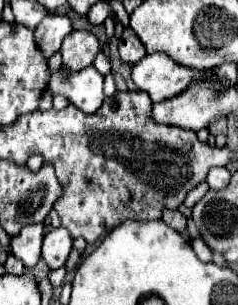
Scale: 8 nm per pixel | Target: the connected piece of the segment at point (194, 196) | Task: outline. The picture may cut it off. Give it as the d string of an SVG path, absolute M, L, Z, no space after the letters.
M203 181L203 183L199 183L193 191L189 191L189 195L185 197L183 205L185 205L185 207L193 207L193 205L195 205L195 203L197 203L205 193L207 193L207 189L209 189L209 185L207 185L205 181Z

